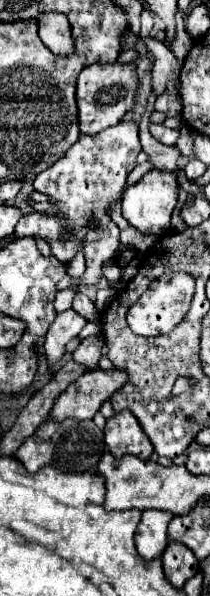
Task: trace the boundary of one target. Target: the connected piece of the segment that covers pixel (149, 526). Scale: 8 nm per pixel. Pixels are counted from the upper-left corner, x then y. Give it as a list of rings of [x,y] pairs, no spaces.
[[[147,509],[143,511],[141,523],[135,533],[137,553],[145,561],[153,561],[163,555],[165,547],[169,545],[167,539],[167,523],[171,521],[171,513],[161,509]]]

